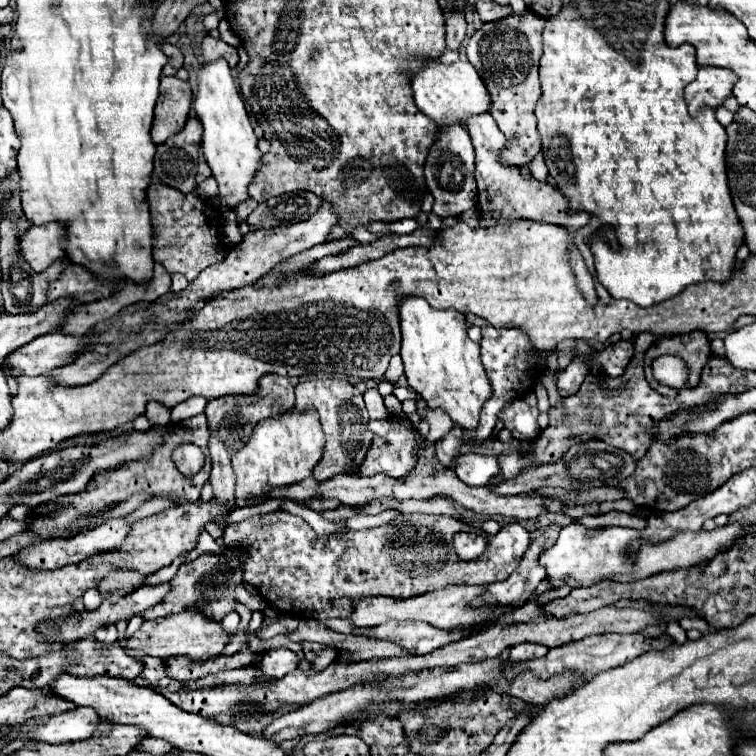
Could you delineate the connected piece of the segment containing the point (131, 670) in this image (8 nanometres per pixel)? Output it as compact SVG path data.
M83 638L75 642L75 648L81 652L81 660L67 668L69 674L77 676L115 676L133 680L141 674L139 660L131 660L121 648L111 648L109 654L97 654L99 644L93 638Z

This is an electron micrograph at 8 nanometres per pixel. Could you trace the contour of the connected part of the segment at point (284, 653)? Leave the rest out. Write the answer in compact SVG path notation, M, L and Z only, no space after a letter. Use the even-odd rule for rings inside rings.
M273 648L269 650L263 660L259 662L259 668L265 676L281 678L287 672L293 672L299 668L299 656L289 648Z

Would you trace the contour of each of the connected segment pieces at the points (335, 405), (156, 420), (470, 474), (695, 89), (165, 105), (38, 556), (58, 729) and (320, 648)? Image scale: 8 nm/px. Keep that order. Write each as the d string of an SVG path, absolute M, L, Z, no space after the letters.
M317 378L317 380L297 384L295 398L297 398L295 404L299 410L309 408L309 406L317 408L321 426L325 432L323 456L321 456L319 464L315 464L315 468L313 468L313 478L317 482L321 482L335 474L345 474L349 468L357 468L363 462L365 452L373 440L373 434L367 428L369 414L363 404L363 394L357 390L357 386L353 386L351 382L347 382L343 378L327 378L327 380Z
M151 402L151 404L147 404L145 416L149 418L151 426L167 426L171 420L171 408L167 408L165 404Z
M461 454L455 460L455 474L467 486L487 486L491 478L499 476L499 462L495 456Z
M701 66L697 78L685 88L685 102L691 114L697 114L697 110L705 104L711 108L721 106L721 102L731 94L735 82L737 76L727 68Z
M177 76L161 78L161 96L155 106L155 120L151 126L151 140L155 144L163 144L169 136L177 134L187 116L193 102L193 92L189 82Z
M117 518L117 520L109 520L107 524L103 526L97 526L93 530L87 530L87 532L81 532L79 536L71 536L69 540L47 540L43 544L37 544L37 546L31 546L31 548L25 548L21 552L15 554L15 558L21 560L21 564L29 566L29 568L35 568L35 570L53 570L53 568L61 568L65 564L77 564L77 562L83 562L95 554L103 554L103 552L113 552L119 550L123 546L123 540L129 536L133 528L133 522L127 522L125 518Z
M75 708L71 712L61 712L55 716L49 716L49 720L43 724L33 724L29 730L29 738L37 742L47 744L63 744L63 742L75 742L85 740L95 732L95 724L99 722L99 716L91 712L91 708Z
M303 642L303 654L305 658L313 664L315 670L327 668L331 662L337 658L337 648L325 646L325 644L313 644L313 642Z

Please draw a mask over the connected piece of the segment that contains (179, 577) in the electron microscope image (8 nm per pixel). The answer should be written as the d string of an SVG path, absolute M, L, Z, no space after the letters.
M223 546L221 554L201 554L197 560L183 564L179 568L179 572L173 578L171 584L171 592L167 594L167 598L163 600L163 604L157 604L153 608L149 608L147 612L143 612L145 620L155 620L161 616L171 616L181 612L183 608L207 608L207 616L211 616L211 620L221 622L223 616L227 616L229 612L235 610L235 606L239 604L237 600L233 600L233 592L235 588L241 584L241 574L243 574L243 564L247 560L247 552L243 552L241 548L227 548Z

